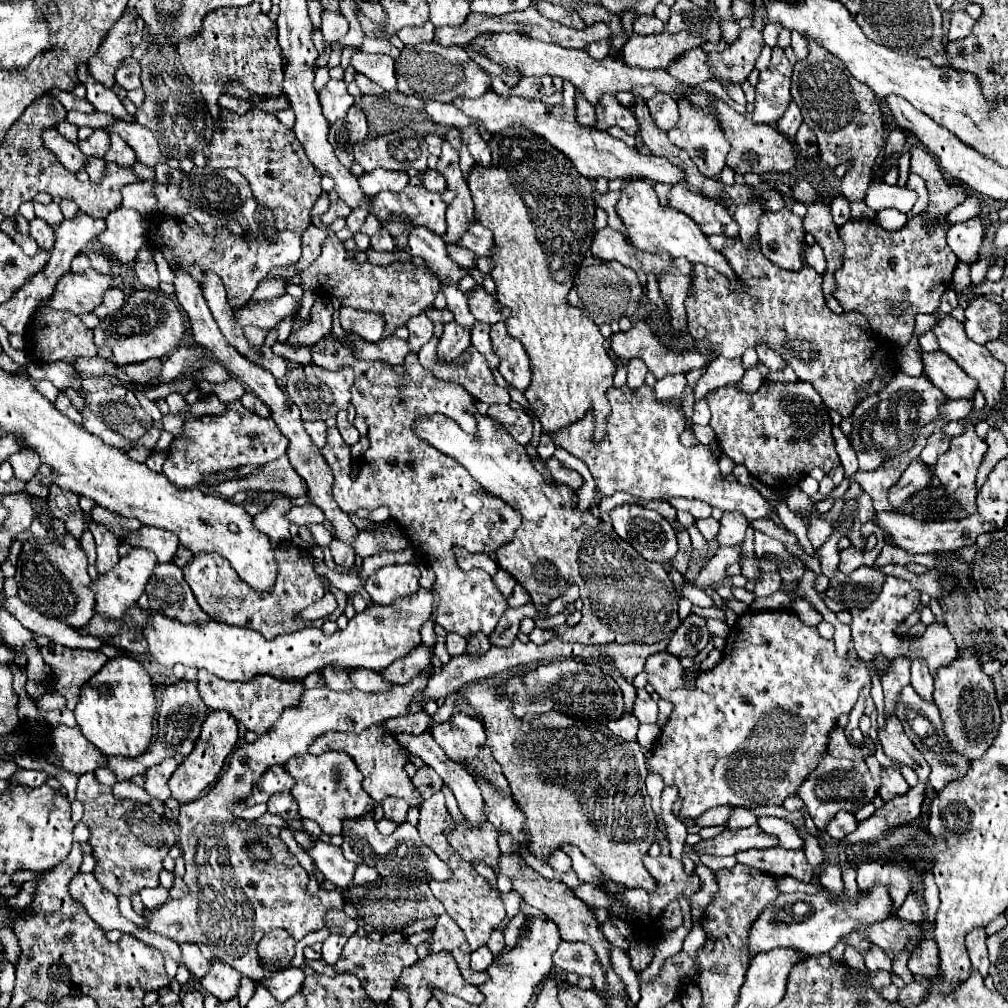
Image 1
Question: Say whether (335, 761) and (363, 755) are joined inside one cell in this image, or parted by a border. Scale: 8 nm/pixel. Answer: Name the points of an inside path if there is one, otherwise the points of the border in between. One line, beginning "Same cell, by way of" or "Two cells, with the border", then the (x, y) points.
Two cells, with the border (309, 753), (322, 755), (324, 752), (335, 750), (350, 754), (358, 770), (363, 774), (363, 789), (377, 803)

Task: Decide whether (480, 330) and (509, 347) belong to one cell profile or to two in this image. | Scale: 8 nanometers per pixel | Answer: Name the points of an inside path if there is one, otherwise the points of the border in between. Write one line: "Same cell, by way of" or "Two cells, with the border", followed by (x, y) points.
Two cells, with the border (491, 325), (491, 341), (494, 350), (496, 351), (496, 354), (499, 356), (500, 359), (500, 365), (498, 366), (498, 368)

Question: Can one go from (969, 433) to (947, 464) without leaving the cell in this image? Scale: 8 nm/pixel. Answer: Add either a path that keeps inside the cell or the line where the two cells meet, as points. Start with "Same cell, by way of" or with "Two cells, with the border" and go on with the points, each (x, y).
Same cell, by way of (960, 451)

